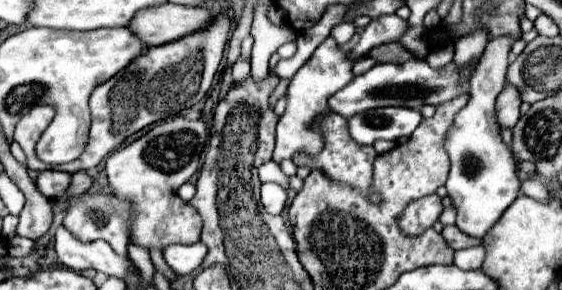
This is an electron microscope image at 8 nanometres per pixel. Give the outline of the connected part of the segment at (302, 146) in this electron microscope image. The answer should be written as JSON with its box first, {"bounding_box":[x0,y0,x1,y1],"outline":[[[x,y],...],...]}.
{"bounding_box":[274,36,354,164],"outline":[[[329,36],[316,48],[314,56],[296,72],[296,76],[290,80],[290,86],[286,92],[288,104],[286,104],[284,116],[280,118],[278,128],[276,128],[274,162],[280,164],[284,158],[292,158],[298,152],[306,152],[306,154],[314,156],[322,150],[322,134],[318,134],[318,130],[314,130],[312,122],[318,114],[330,112],[330,108],[326,106],[326,98],[330,98],[330,94],[338,92],[342,86],[346,86],[346,82],[350,82],[354,78],[352,66],[354,66],[354,60],[348,60],[344,56],[344,52],[338,48],[334,38]]]}

